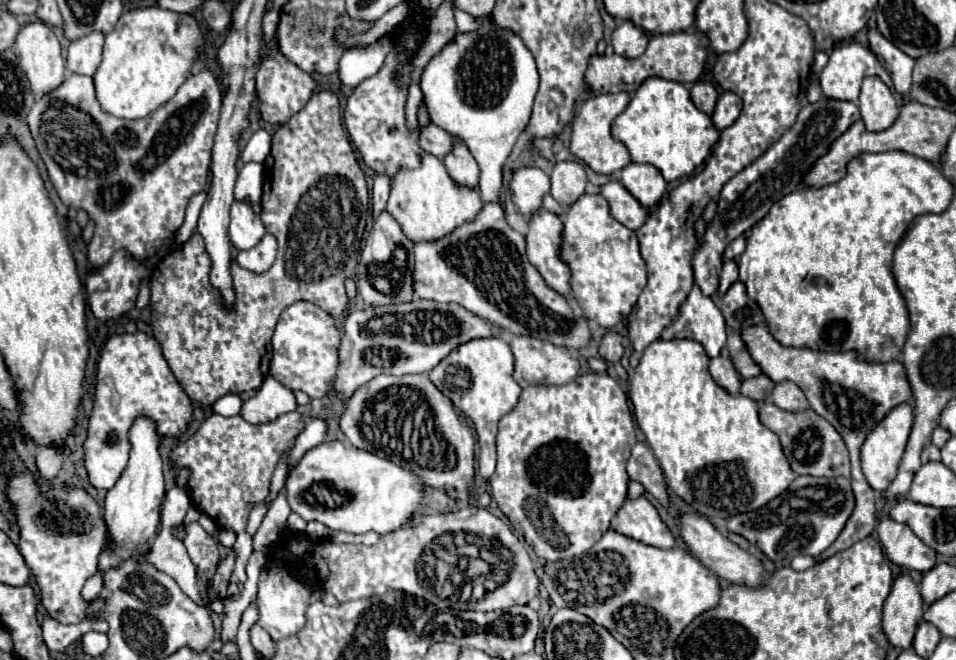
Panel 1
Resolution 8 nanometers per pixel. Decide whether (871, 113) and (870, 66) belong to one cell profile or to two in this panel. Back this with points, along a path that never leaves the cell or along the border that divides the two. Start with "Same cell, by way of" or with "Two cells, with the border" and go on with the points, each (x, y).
Two cells, with the border (857, 103), (864, 78), (879, 76), (879, 78), (881, 78), (881, 80), (885, 82), (885, 84), (889, 87), (893, 96), (899, 103), (900, 107)

